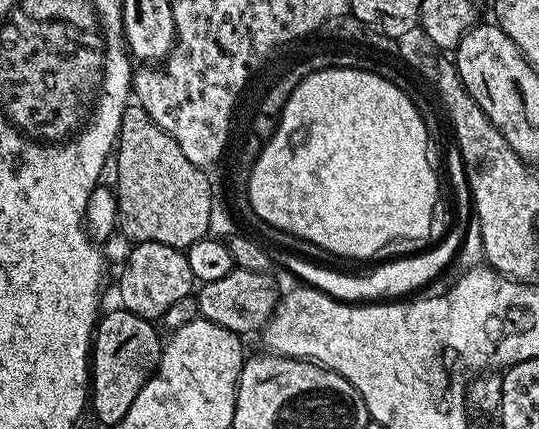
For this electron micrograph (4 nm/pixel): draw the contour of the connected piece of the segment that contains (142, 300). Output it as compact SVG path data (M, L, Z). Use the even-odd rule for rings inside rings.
M163 242L133 244L130 249L129 261L121 272L120 307L131 314L139 314L144 320L160 321L179 298L187 298L194 291L191 266L182 249L163 246Z

